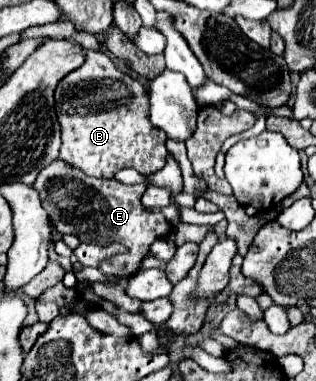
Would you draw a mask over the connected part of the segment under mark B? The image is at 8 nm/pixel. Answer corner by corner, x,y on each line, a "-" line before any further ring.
87,50
85,64
69,72
57,84
55,110
63,138
59,160
69,164
71,168
77,168
87,176
95,176
95,178
113,178
123,168
135,168
139,174
149,176
165,166
165,160
169,156
165,148
167,136
159,128
153,128
149,124
149,94
145,86
137,78
117,70
107,54
97,50

